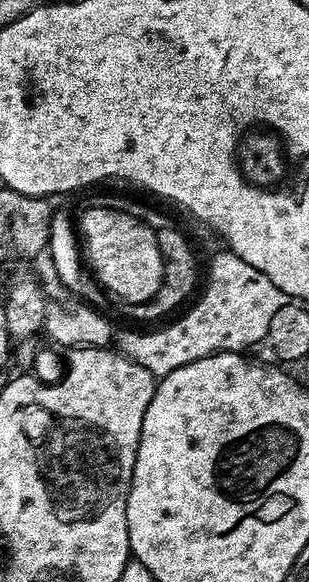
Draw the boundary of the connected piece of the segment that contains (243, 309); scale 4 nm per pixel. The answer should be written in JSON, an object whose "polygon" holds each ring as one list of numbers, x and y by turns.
{"polygon":[[222,248,211,260,209,264,209,276,207,286,202,289,203,294,197,303,187,314,177,319,175,322,151,332,139,333,135,330,121,329,115,336,116,351,129,360,143,366,156,379,161,379,177,369,179,366,189,365,201,357,213,355,216,352,245,352,249,347,257,342,261,343,268,337,271,319,276,311,289,303,289,297,285,292,279,290,277,286,262,271,255,266,250,266,243,258,239,258,228,248]]}

